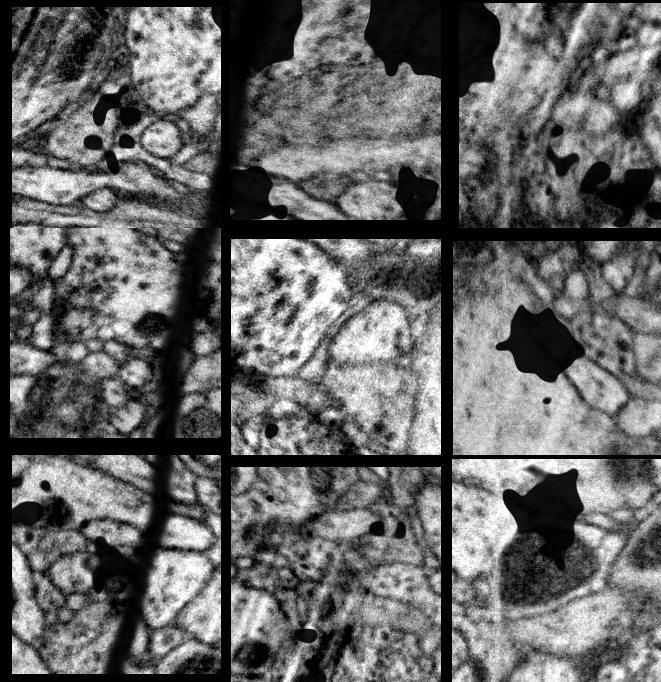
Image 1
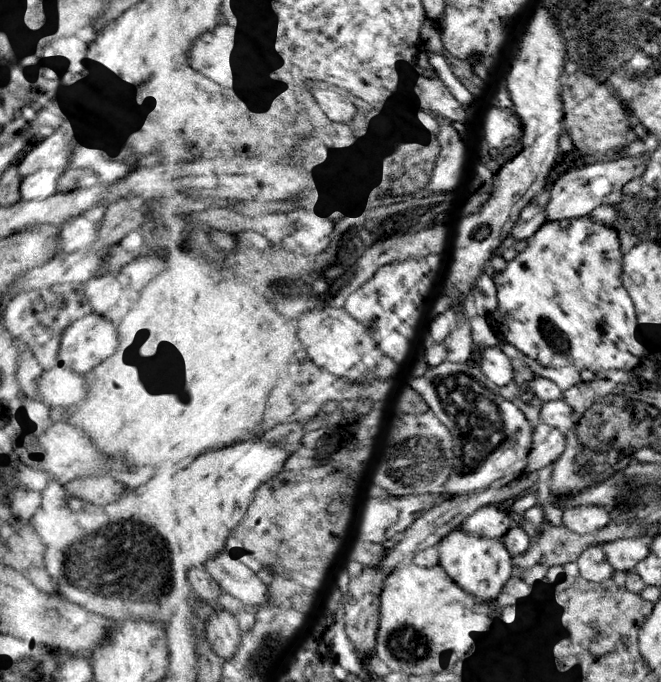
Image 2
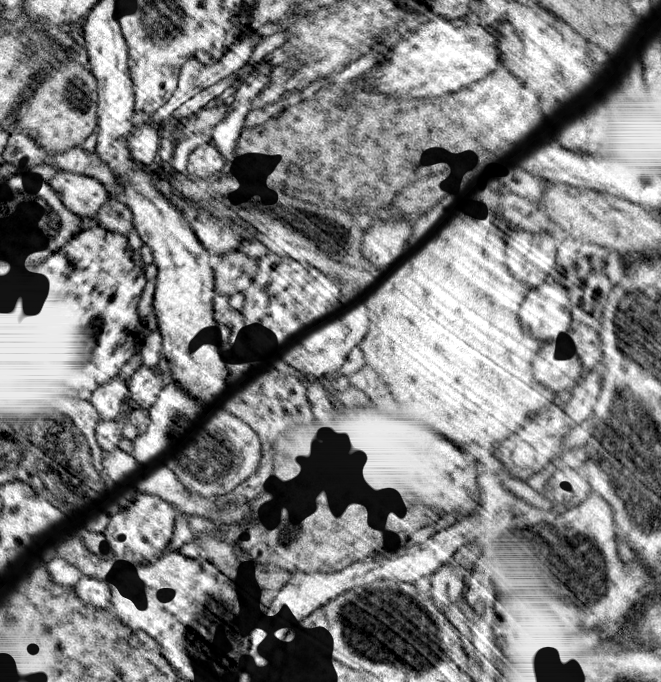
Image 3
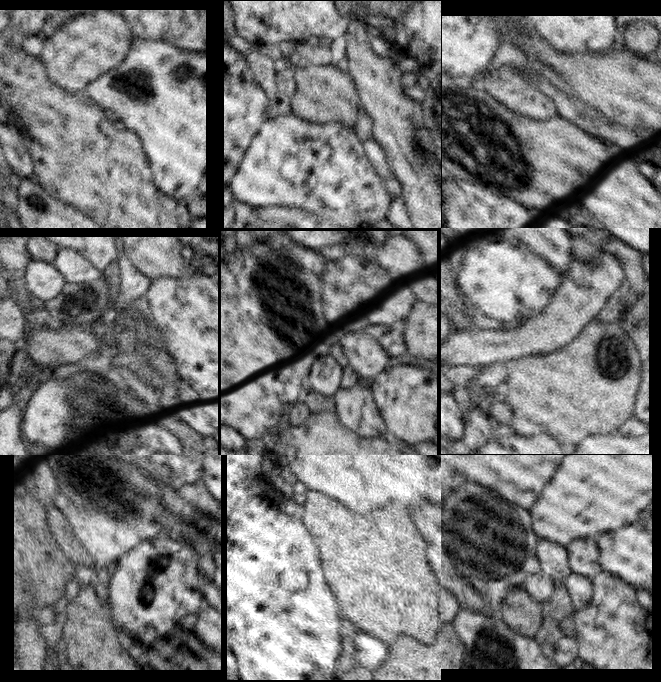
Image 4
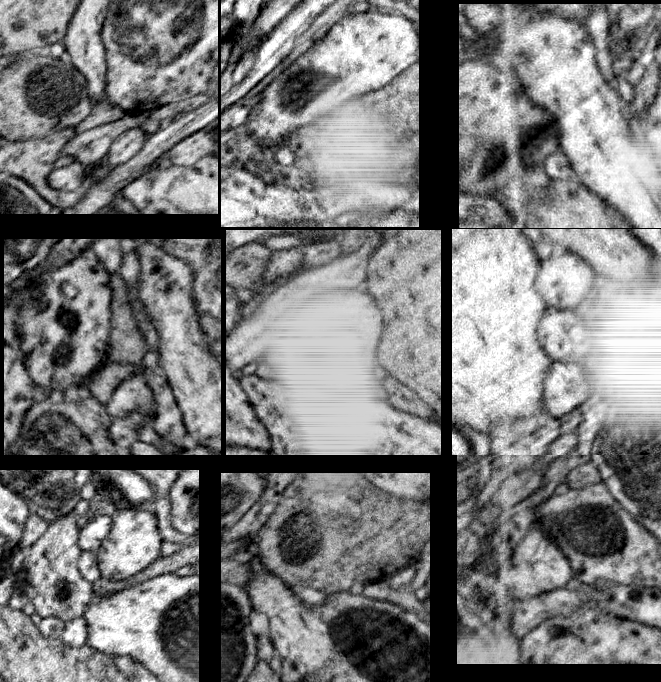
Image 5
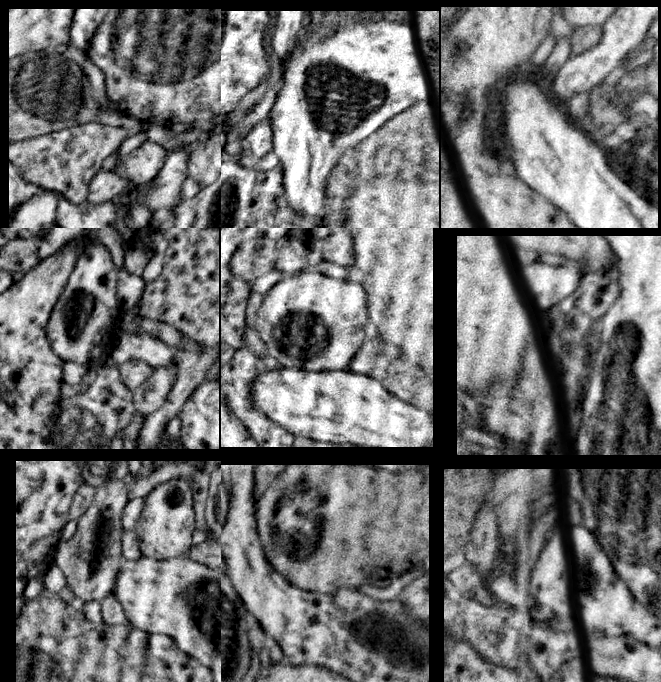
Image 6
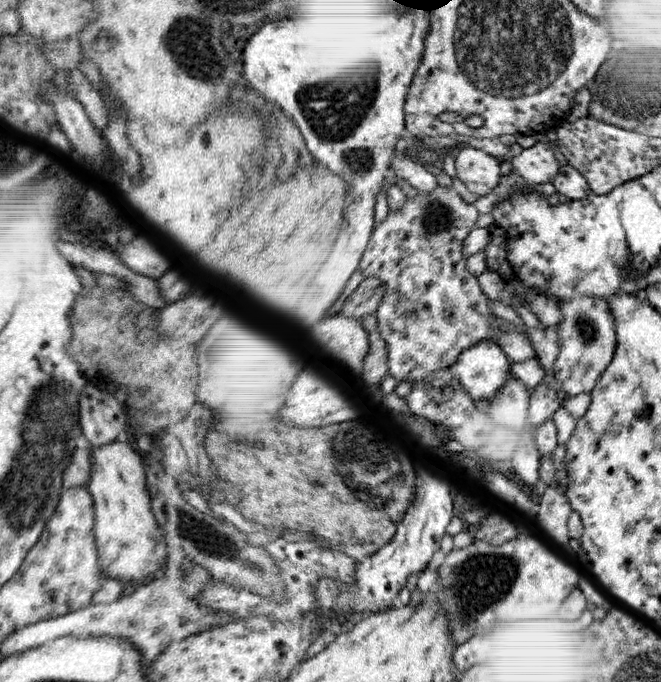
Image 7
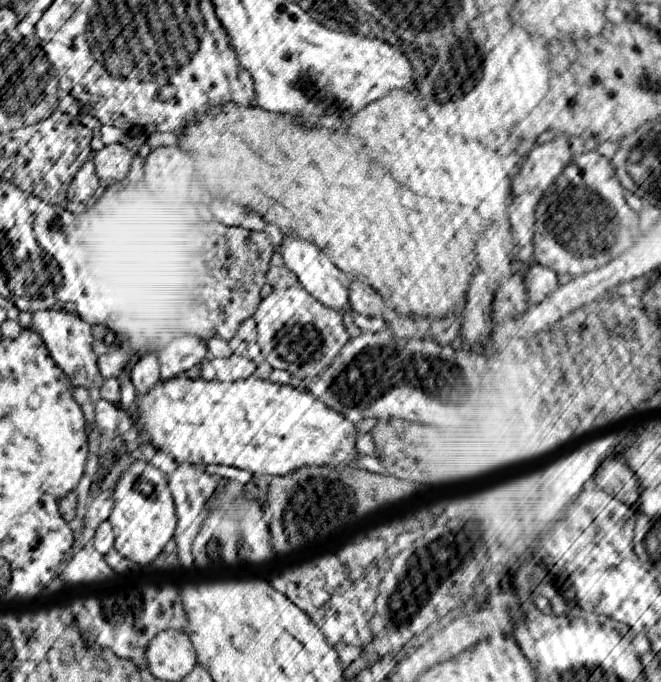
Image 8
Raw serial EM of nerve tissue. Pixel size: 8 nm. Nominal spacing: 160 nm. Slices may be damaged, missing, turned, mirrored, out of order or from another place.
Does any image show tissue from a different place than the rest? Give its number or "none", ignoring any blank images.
4

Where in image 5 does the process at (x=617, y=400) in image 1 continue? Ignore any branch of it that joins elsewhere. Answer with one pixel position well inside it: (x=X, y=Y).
(x=565, y=336)

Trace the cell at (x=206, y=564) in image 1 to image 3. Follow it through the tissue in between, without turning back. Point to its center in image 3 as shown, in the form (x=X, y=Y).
(x=135, y=536)

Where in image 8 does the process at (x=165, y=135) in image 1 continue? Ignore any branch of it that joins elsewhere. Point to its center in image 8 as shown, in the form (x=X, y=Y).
(x=111, y=163)

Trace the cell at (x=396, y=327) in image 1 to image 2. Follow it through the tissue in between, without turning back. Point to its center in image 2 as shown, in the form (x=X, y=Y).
(x=343, y=346)

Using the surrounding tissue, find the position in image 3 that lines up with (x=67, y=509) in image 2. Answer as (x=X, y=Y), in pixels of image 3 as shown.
(x=592, y=513)

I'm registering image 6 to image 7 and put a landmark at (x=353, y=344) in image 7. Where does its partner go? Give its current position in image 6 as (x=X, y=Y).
(x=268, y=295)

